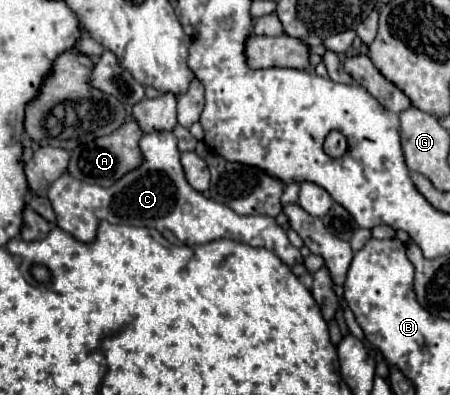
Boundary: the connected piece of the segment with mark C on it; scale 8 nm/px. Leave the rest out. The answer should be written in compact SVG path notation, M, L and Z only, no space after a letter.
M171 131L145 133L139 139L139 149L143 153L143 163L131 173L125 173L111 187L89 185L85 181L73 179L69 173L63 173L47 189L47 197L57 215L57 225L63 231L71 233L75 239L89 243L95 239L99 221L105 219L109 223L119 223L129 227L151 227L161 231L165 237L173 233L177 241L185 245L203 245L215 239L231 239L231 241L247 243L251 247L265 247L273 251L289 267L303 263L299 249L289 243L287 233L283 231L283 227L277 225L273 217L237 215L231 207L211 201L205 195L197 193L183 175L177 141Z

